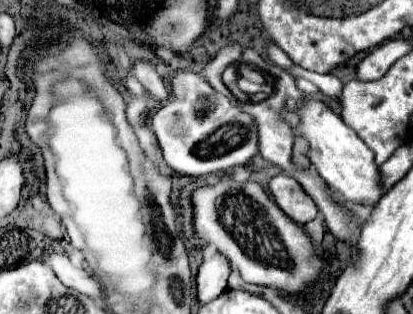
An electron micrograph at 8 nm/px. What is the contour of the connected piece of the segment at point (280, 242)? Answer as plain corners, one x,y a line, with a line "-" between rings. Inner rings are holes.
224,177
222,181
218,181
214,185
206,185
206,187
196,189
194,195
192,195
192,203
194,203
196,237
202,239
204,245
212,243
220,253
224,253
230,259
232,269
238,269
240,275
244,277
244,281
274,287
274,289
282,289
282,291
288,291
288,293
300,293
308,285
312,285
312,281
318,277
318,273
322,269
322,261
314,253
314,247
312,247
310,239
266,195
266,191
260,187
260,183
254,183
254,181
242,183
242,181

